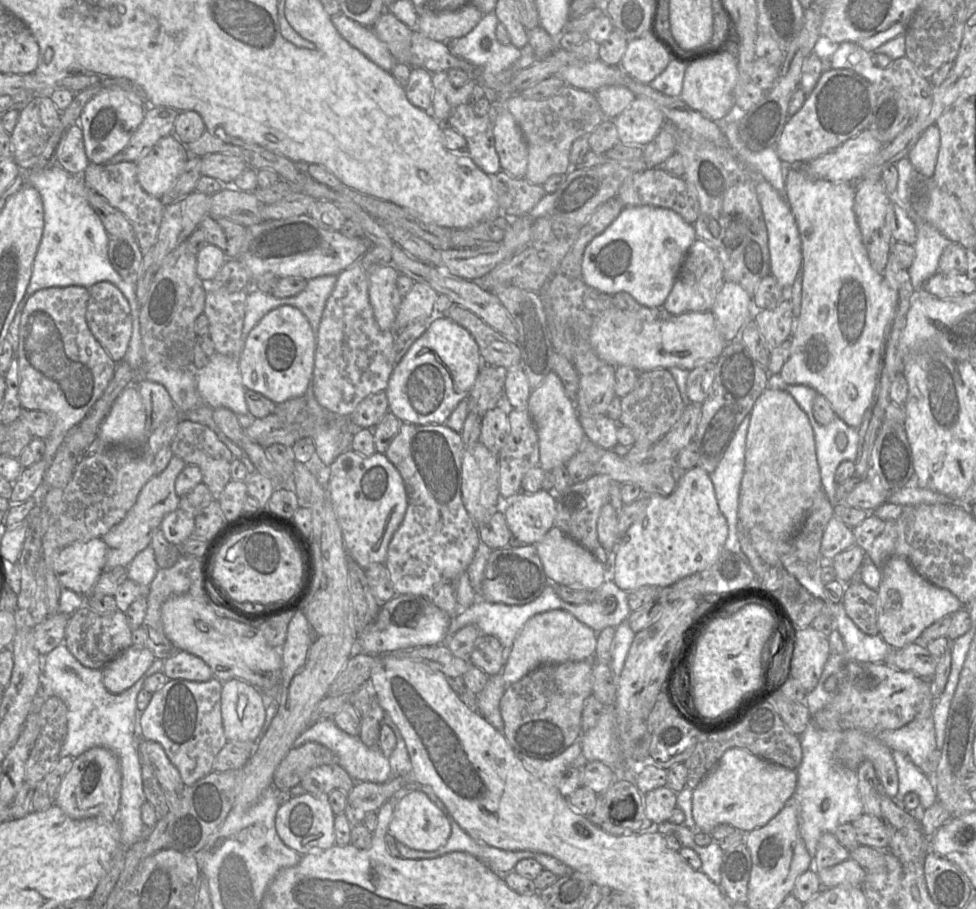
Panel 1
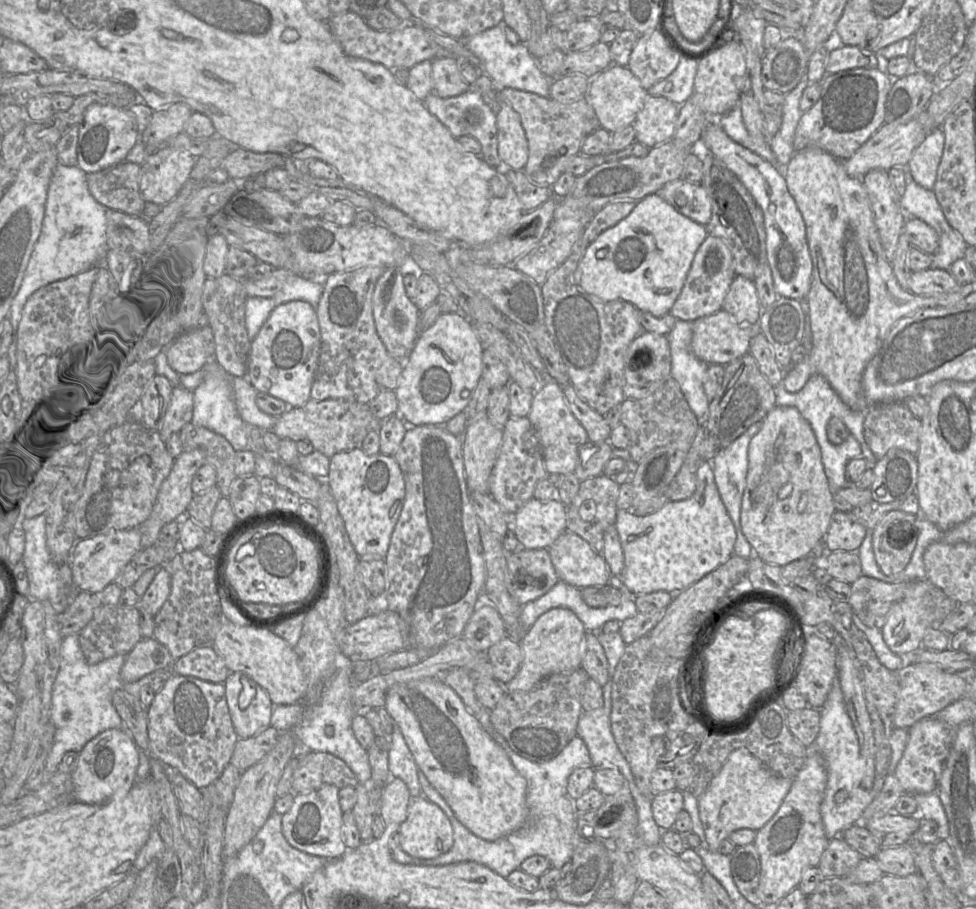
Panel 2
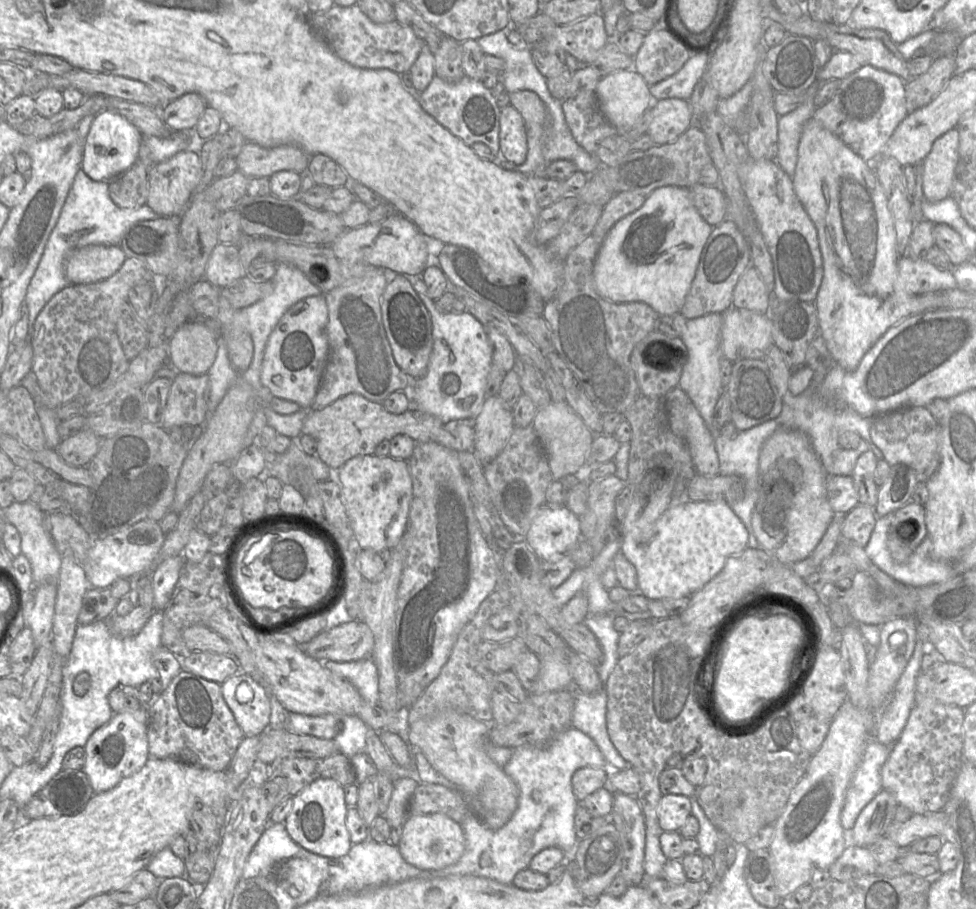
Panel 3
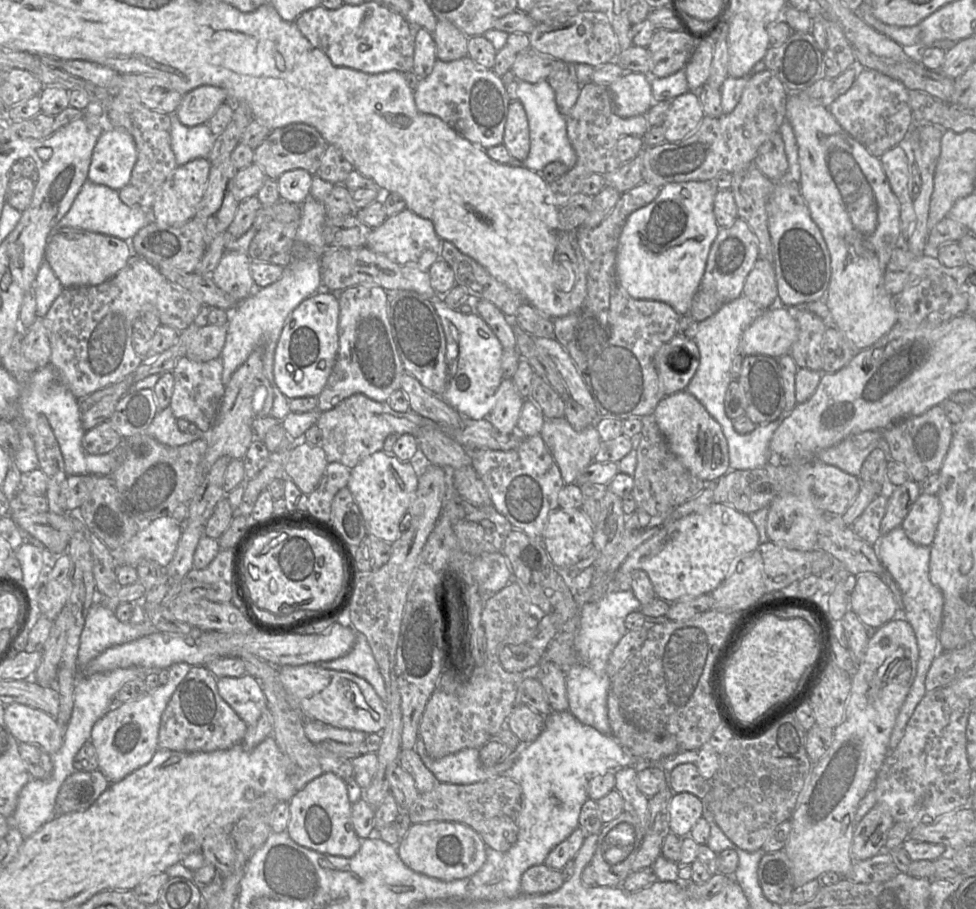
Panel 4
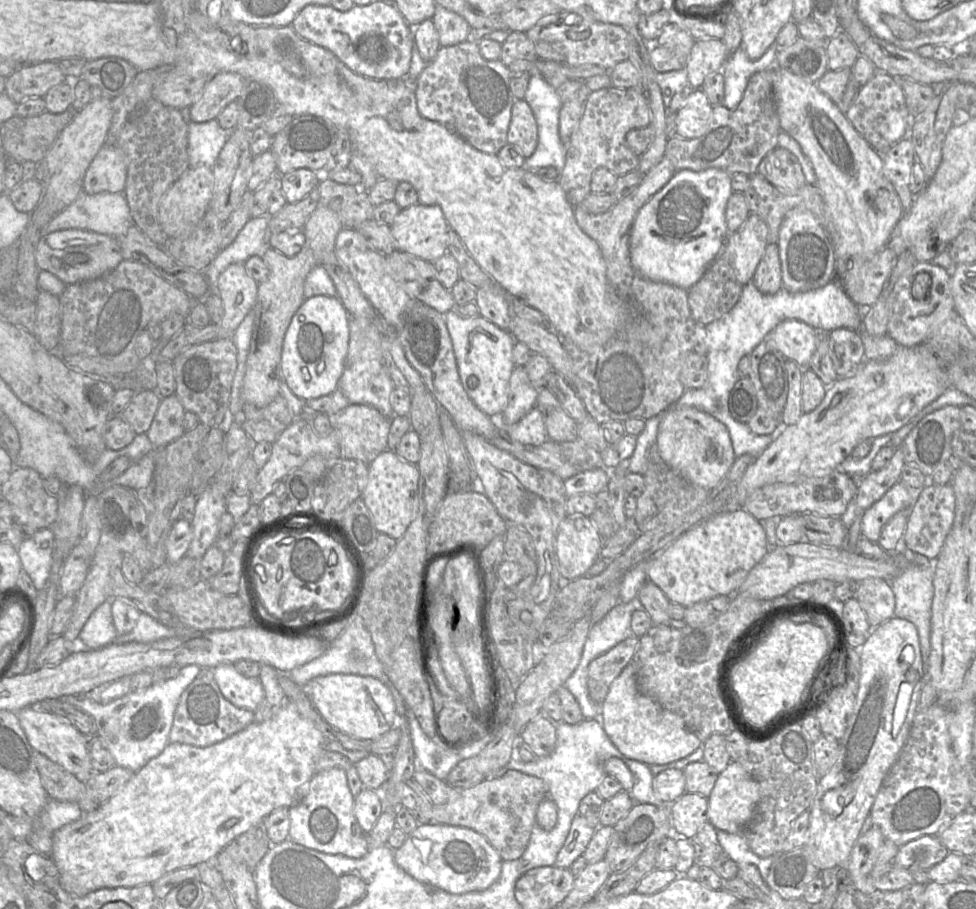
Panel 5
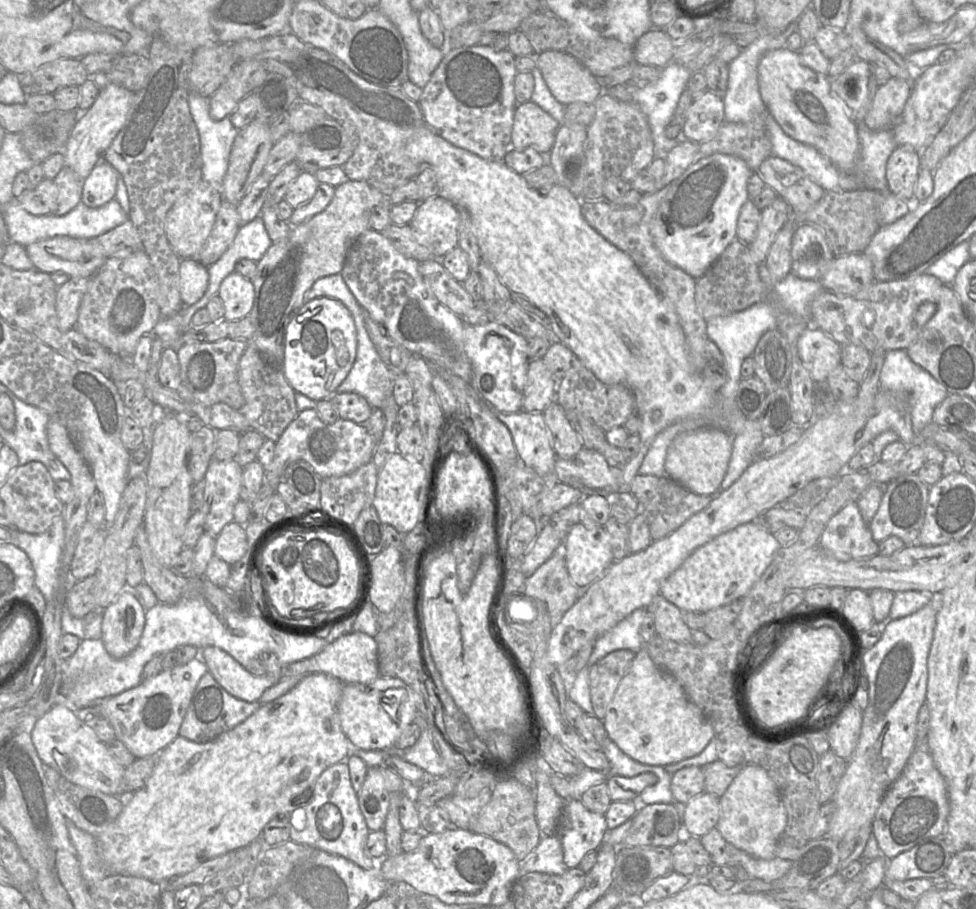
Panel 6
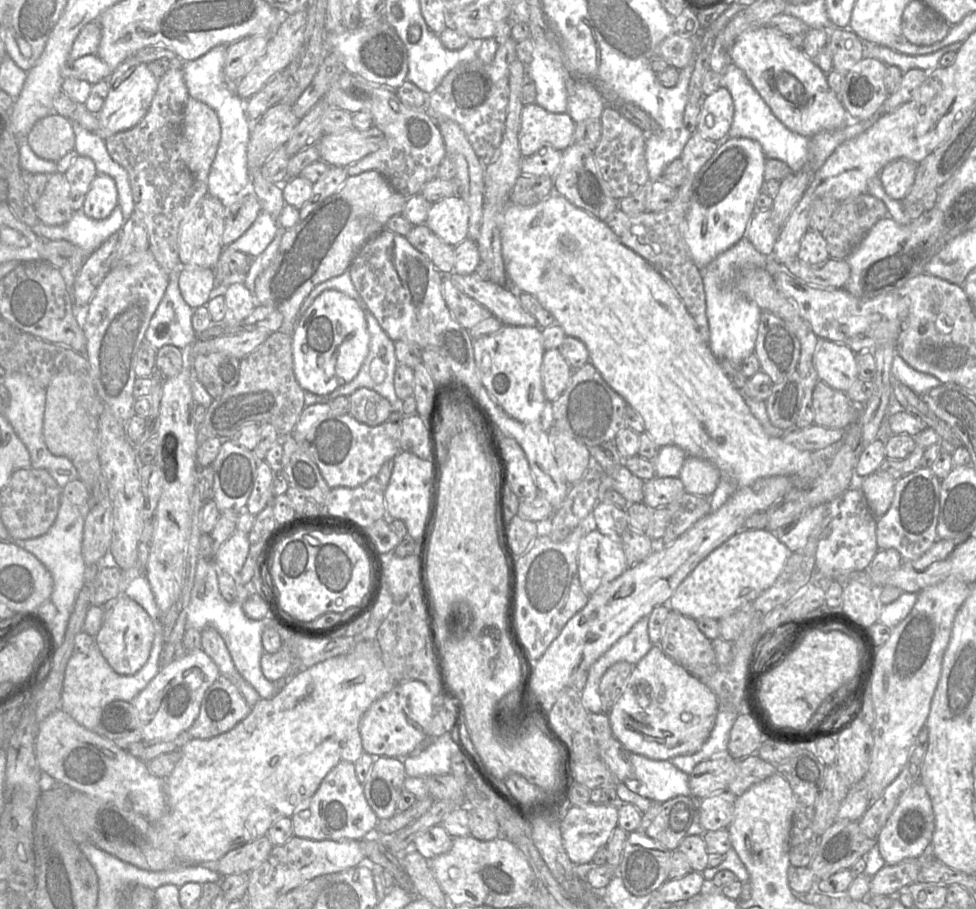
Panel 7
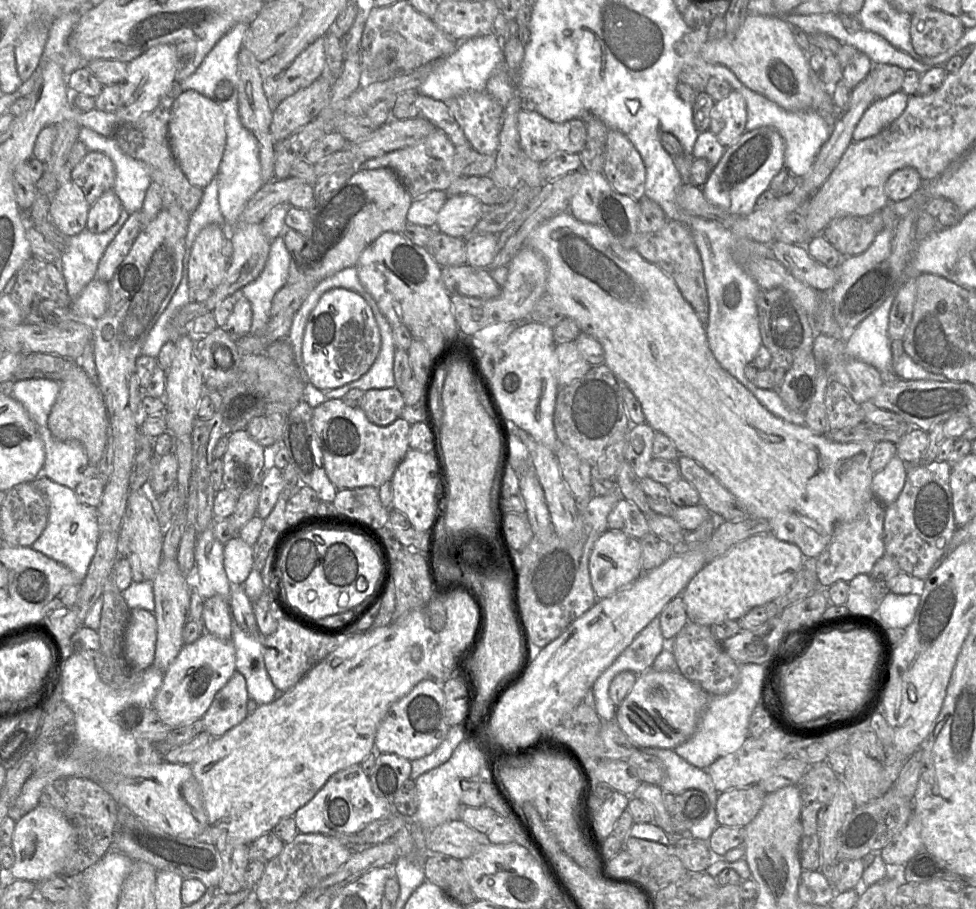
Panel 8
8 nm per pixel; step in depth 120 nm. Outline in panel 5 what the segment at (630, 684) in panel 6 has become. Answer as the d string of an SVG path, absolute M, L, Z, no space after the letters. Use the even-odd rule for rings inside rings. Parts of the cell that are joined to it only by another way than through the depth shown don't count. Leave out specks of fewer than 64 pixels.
M631 662L611 684L602 704L599 721L622 754L649 766L680 760L703 746L703 742L686 726L680 715L664 709L639 691L635 666Z

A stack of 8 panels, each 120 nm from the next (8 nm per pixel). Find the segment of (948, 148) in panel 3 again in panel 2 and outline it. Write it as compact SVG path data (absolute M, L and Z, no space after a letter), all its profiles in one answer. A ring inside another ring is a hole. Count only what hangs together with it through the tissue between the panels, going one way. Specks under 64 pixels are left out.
M941 128L933 130L914 150L908 163L908 170L913 180L927 190L933 190L944 143L943 130Z

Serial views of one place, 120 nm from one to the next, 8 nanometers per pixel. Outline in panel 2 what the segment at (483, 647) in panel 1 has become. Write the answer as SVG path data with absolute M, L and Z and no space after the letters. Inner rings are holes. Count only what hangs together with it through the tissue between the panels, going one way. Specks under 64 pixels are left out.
M509 636L491 646L486 653L493 667L494 679L500 684L507 684L516 676L524 657L519 641Z

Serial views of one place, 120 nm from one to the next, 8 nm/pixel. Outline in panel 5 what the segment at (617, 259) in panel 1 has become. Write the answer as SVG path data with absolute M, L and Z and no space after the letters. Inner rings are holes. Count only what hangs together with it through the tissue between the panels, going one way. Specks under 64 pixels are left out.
M718 168L676 171L669 182L638 211L629 236L630 261L643 277L689 290L721 253L729 235L725 209L732 194L731 174Z

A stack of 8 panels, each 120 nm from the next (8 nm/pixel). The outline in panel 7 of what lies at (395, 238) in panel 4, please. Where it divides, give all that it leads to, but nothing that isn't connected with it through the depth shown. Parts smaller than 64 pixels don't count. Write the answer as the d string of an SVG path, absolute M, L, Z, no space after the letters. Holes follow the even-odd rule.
M459 196L434 202L425 225L442 241L457 246L468 237L469 207Z

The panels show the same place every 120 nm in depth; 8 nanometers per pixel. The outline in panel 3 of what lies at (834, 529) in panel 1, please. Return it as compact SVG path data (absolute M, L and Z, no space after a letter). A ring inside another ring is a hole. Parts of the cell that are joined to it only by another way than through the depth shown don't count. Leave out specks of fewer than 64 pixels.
M858 504L844 515L841 528L841 540L865 547L875 527L877 515L875 509Z

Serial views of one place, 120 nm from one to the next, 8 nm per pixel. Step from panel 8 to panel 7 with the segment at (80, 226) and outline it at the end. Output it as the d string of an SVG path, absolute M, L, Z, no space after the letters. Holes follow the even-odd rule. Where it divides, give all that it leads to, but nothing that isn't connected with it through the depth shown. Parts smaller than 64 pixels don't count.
M63 173L48 175L45 190L33 207L40 222L49 226L64 224L72 218L75 211L71 207L70 186Z

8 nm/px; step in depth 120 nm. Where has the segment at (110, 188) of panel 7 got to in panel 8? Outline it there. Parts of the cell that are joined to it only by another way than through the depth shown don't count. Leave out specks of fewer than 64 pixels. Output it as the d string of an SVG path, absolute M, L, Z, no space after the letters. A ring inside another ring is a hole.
M113 189L104 192L91 204L86 227L92 233L101 233L113 226L121 213L122 205Z

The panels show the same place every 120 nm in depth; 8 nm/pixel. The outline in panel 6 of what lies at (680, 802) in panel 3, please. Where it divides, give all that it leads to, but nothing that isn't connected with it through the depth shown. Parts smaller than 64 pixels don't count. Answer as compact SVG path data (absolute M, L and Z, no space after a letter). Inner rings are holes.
M703 792L685 804L683 825L691 836L702 837L716 828L720 817L719 798Z

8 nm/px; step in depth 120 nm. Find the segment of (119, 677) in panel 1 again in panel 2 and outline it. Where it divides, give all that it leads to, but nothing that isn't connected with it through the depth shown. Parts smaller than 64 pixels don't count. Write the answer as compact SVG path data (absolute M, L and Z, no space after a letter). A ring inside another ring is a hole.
M154 638L142 639L126 655L120 671L124 683L133 683L161 669L170 669L174 660L168 649Z

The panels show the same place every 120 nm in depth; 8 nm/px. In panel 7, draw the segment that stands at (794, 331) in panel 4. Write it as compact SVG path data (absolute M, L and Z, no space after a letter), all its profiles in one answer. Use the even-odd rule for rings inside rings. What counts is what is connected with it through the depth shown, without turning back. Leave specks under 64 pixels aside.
M820 339L813 354L813 365L820 381L847 392L858 376L856 353L847 345Z

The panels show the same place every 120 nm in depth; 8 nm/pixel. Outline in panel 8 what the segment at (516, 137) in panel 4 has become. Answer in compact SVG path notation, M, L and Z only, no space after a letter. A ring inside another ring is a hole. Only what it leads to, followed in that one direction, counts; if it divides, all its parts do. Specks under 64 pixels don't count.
M537 111L519 112L518 132L521 149L539 163L557 152L579 154L588 140L586 124L582 119L556 123Z

